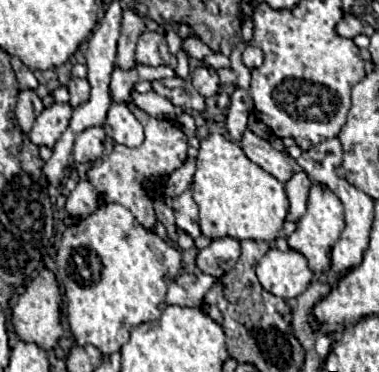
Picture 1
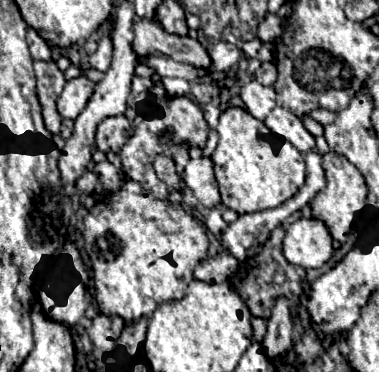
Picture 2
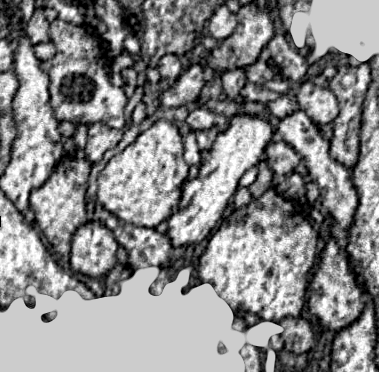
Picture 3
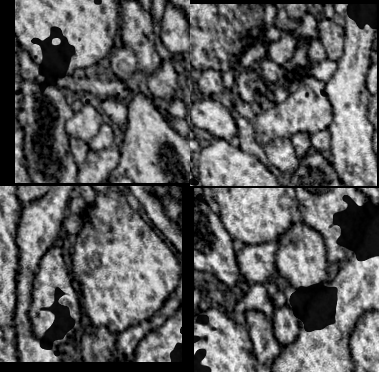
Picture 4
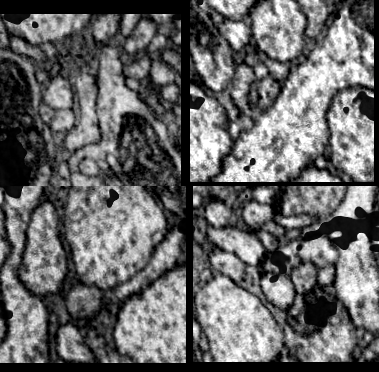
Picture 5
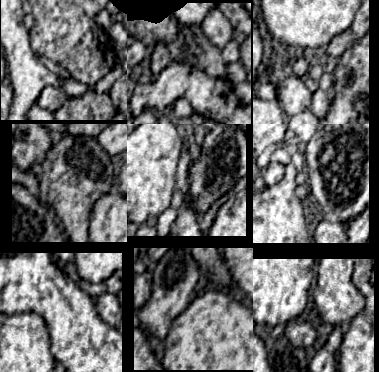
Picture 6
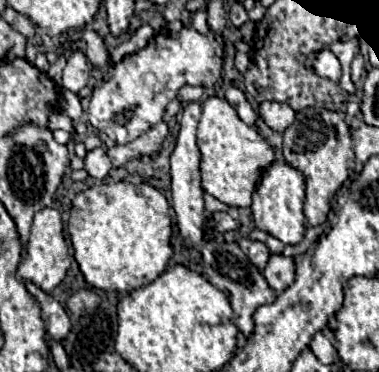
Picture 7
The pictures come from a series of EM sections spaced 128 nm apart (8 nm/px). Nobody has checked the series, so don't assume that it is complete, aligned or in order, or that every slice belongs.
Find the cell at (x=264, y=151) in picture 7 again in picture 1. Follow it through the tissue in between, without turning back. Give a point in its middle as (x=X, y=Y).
(x=237, y=199)

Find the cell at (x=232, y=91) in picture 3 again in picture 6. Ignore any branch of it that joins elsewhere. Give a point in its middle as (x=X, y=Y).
(x=219, y=31)

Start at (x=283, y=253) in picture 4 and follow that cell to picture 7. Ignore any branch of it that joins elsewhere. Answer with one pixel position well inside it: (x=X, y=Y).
(x=278, y=202)

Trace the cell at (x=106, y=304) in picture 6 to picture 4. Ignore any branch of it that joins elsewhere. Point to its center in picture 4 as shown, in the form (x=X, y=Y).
(x=286, y=322)

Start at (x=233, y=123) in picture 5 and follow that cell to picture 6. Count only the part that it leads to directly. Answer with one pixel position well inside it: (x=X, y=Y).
(x=139, y=289)

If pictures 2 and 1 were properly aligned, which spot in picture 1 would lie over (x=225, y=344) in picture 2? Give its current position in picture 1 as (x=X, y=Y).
(x=200, y=364)

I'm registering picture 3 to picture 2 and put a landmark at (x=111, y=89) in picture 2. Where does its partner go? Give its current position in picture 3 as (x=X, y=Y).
(x=287, y=106)

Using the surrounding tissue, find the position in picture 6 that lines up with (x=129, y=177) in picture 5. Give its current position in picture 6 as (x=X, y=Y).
(x=238, y=176)

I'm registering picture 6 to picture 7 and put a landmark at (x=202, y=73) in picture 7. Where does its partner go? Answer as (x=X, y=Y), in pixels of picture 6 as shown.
(x=173, y=96)

